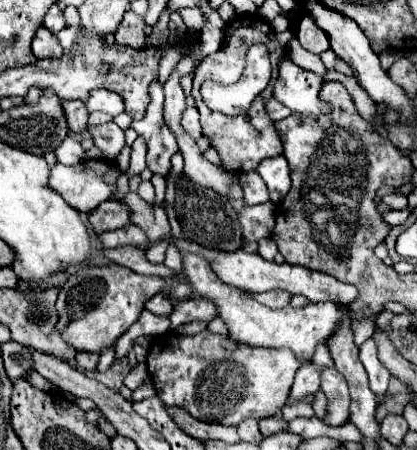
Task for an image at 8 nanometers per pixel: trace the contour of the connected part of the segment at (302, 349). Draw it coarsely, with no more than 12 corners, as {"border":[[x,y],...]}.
{"border":[[202,256],[184,280],[218,306],[228,338],[306,362],[338,326],[334,302],[270,310],[218,282]]}

